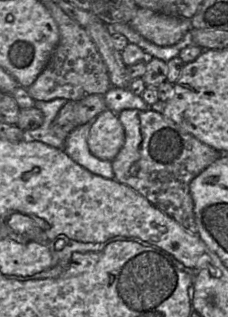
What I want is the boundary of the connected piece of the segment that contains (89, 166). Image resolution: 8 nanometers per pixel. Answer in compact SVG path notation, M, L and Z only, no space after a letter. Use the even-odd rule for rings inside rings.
M93 120L77 126L70 132L65 139L63 151L89 172L107 179L114 179L111 162L109 160L100 160L89 151L87 138L92 124Z

